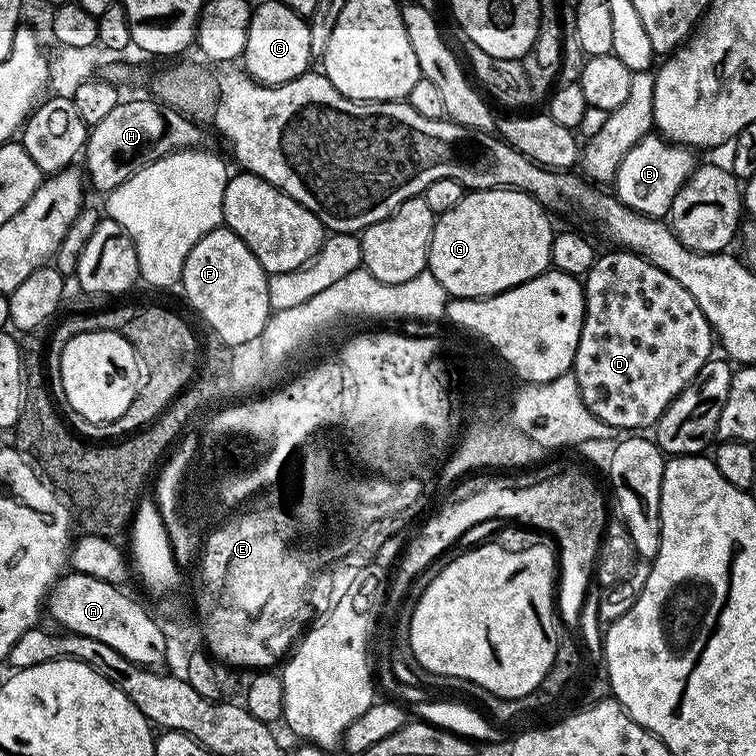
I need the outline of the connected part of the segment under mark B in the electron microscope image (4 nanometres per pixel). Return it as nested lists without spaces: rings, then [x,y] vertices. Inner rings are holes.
[[[659,134],[642,137],[636,145],[627,150],[616,170],[616,176],[611,180],[611,187],[616,187],[616,199],[630,206],[630,210],[635,212],[657,218],[667,217],[672,211],[672,203],[678,190],[682,190],[689,174],[698,167],[698,160],[692,156],[695,156],[693,149],[683,144],[674,144]]]

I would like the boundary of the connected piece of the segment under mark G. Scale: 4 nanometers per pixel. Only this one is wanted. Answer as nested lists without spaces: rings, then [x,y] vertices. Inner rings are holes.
[[[491,188],[490,190],[465,191],[462,202],[454,210],[436,217],[434,234],[428,251],[427,271],[442,282],[449,297],[457,300],[480,300],[484,296],[496,296],[522,282],[549,271],[552,259],[550,246],[554,227],[548,221],[549,213],[533,196],[516,188]]]

